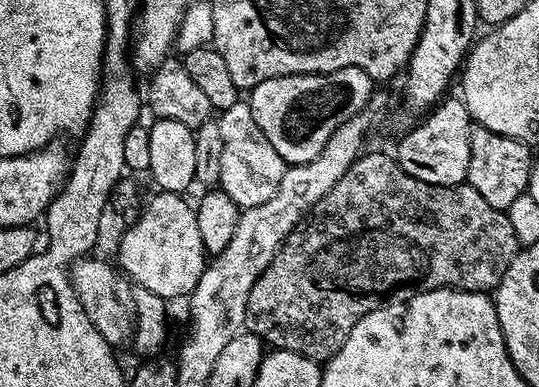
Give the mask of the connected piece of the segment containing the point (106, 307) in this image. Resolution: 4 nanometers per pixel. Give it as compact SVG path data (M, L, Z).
M80 257L71 264L70 274L74 293L90 317L90 325L102 333L102 337L114 349L120 349L123 343L131 344L136 334L136 300L129 280L115 266L113 268L104 259Z

